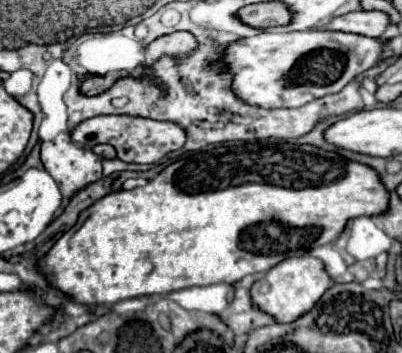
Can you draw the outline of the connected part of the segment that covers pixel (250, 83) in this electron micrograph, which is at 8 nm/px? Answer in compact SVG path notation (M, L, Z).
M296 31L296 33L262 33L232 43L226 49L226 63L234 73L234 93L266 109L302 107L324 95L342 91L354 77L380 63L386 41L340 31Z

